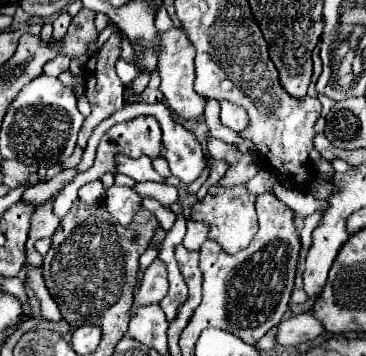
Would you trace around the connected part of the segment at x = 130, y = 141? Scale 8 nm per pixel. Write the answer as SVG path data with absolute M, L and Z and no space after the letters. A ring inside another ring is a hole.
M136 117L136 119L132 119L132 121L118 123L118 125L110 127L110 129L104 133L104 137L102 137L102 141L100 141L100 145L98 145L98 153L96 153L94 165L92 165L90 169L78 173L78 175L72 179L72 183L70 183L68 187L64 187L64 189L56 195L54 205L52 205L54 215L56 215L58 219L62 219L62 217L68 213L68 209L70 209L72 203L76 201L76 191L78 191L84 183L94 181L94 179L100 179L104 173L116 175L116 155L128 155L130 159L138 159L140 155L146 155L146 157L150 157L150 159L156 159L156 157L162 155L162 149L164 149L164 147L162 147L162 131L160 131L160 125L158 125L158 121L156 121L154 117Z

